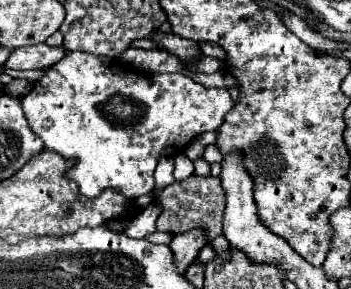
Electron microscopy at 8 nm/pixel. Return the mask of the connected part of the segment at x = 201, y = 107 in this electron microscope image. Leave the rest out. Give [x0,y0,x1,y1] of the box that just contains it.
[22,51,234,199]

